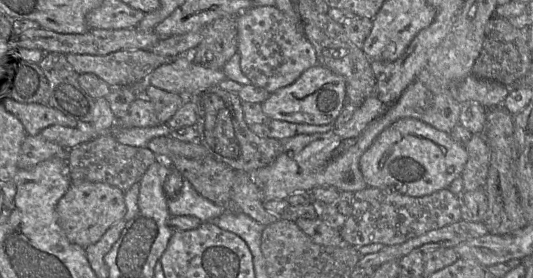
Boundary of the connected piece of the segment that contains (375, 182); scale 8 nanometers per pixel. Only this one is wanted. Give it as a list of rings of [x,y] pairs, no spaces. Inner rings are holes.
[[[401,118],[385,128],[362,154],[359,166],[368,187],[393,190],[412,197],[423,197],[441,189],[461,175],[468,159],[466,148],[456,143],[447,132],[415,118]]]

